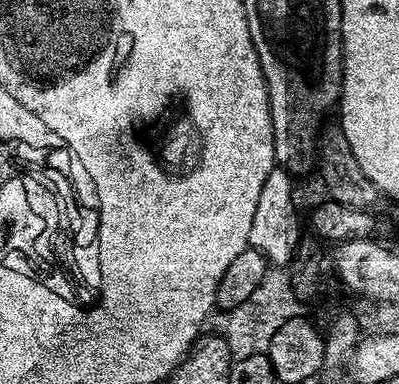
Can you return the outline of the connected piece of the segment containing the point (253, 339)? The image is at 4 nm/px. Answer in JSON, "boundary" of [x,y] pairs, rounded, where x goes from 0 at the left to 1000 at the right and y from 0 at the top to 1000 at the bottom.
{"boundary":[[[679,698],[659,719],[647,753],[629,766],[629,773],[607,794],[576,805],[566,820],[569,849],[559,862],[559,878],[571,896],[581,935],[629,932],[637,922],[664,917],[699,852],[752,820],[752,813],[754,789],[739,771],[722,706]]]}

